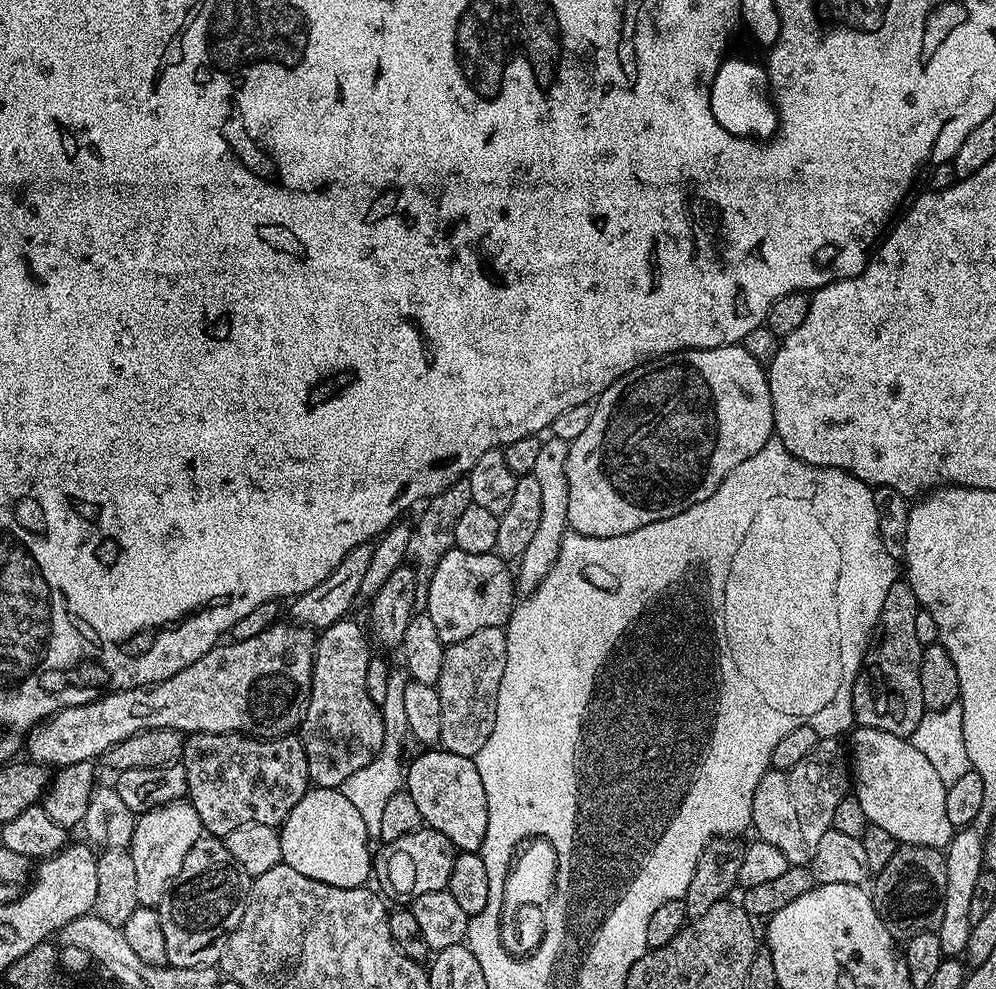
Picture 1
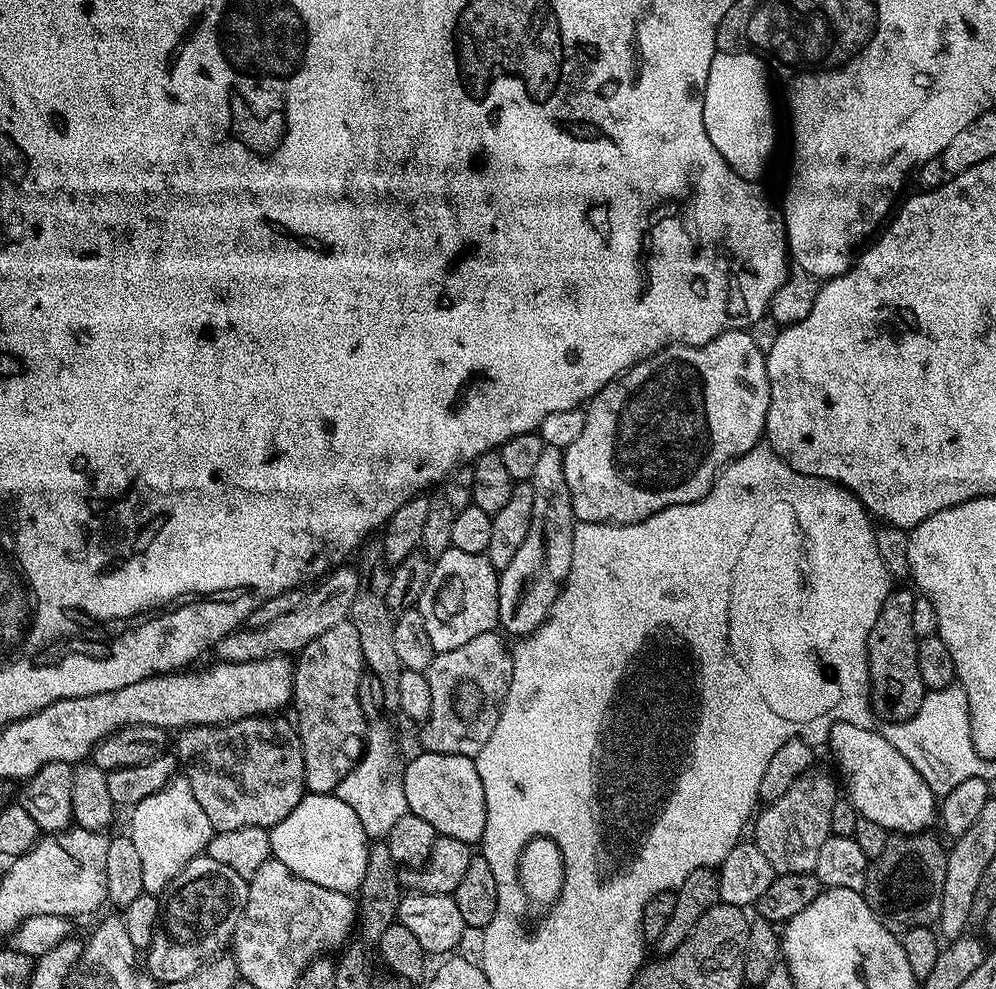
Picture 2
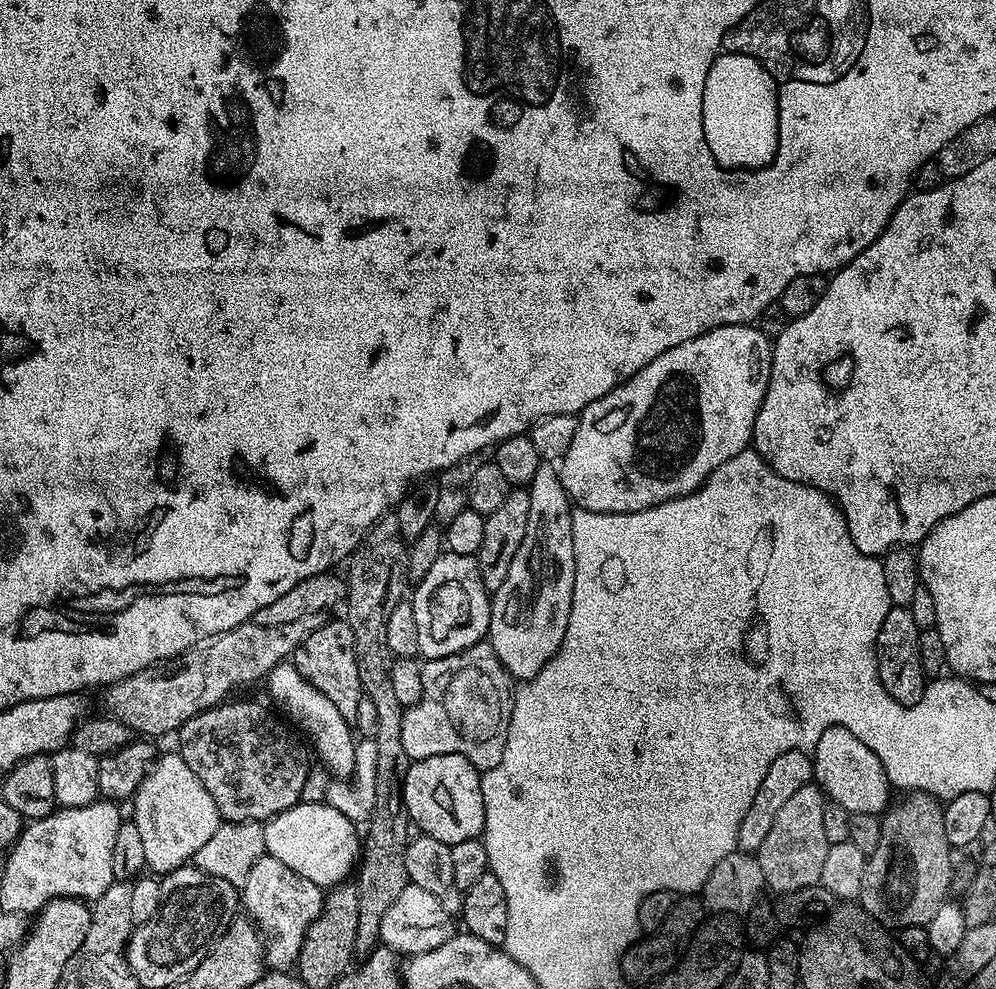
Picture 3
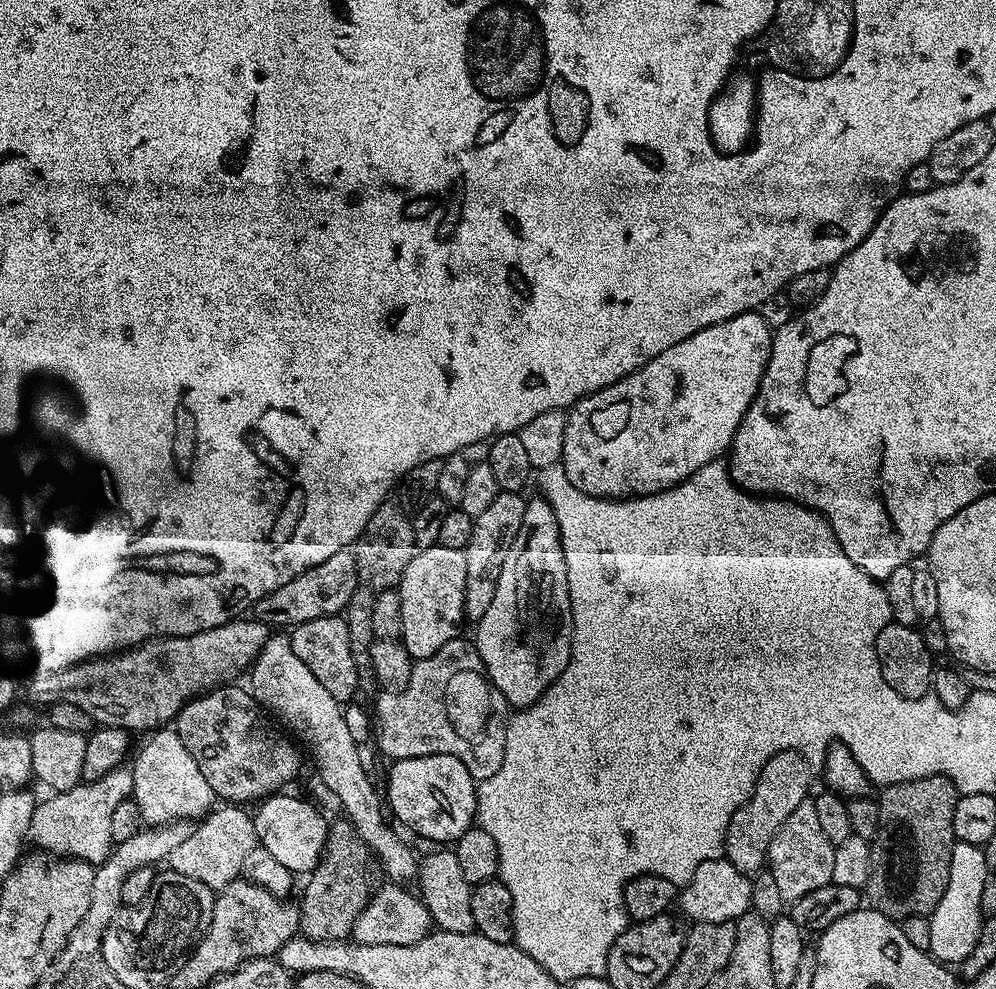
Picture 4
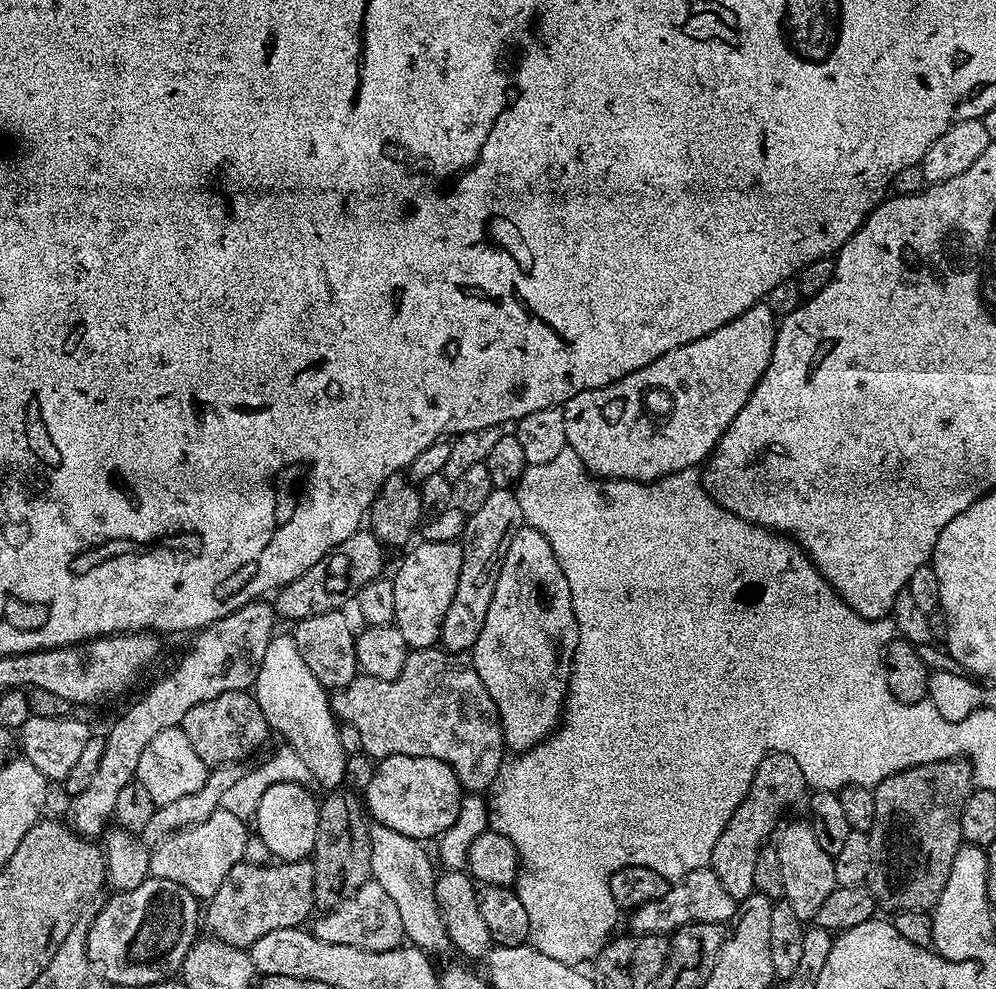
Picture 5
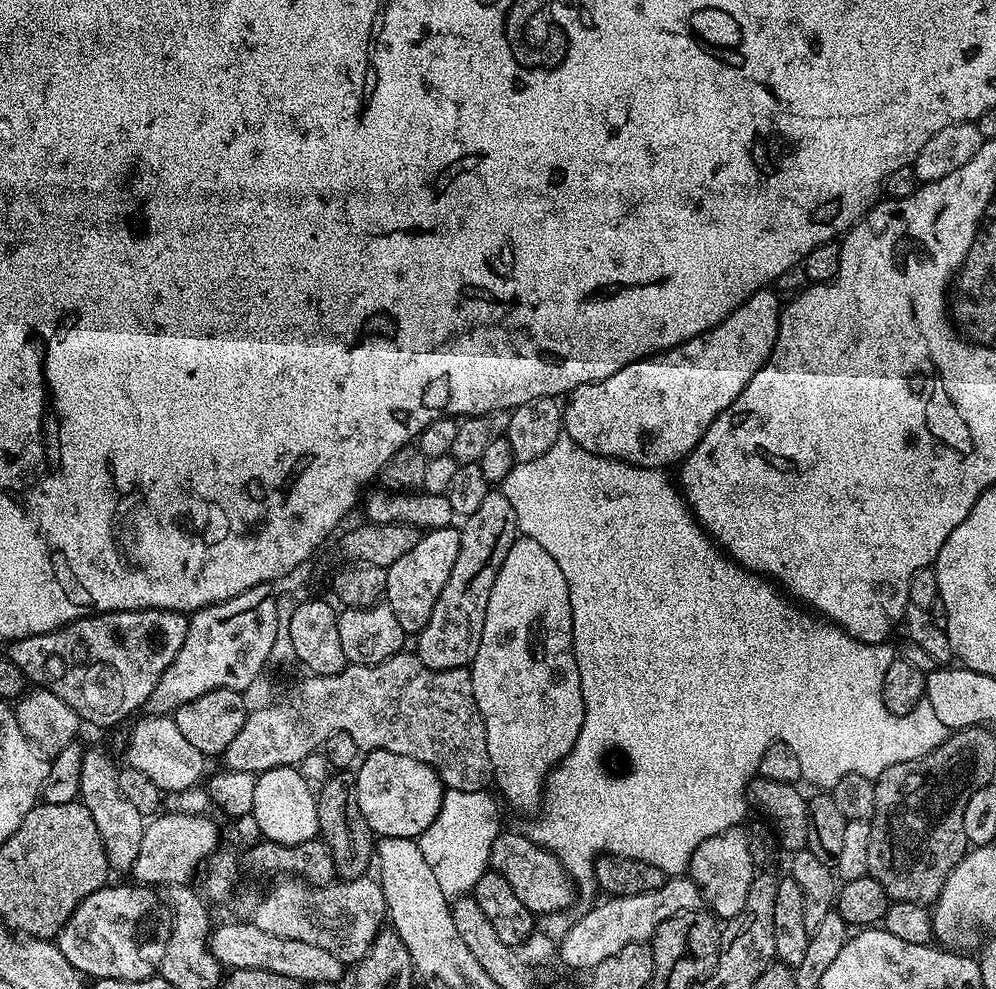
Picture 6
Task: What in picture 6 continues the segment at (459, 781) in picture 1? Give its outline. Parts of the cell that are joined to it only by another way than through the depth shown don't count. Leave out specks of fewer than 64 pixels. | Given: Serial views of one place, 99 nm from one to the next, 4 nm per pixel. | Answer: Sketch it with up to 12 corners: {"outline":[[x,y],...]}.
{"outline":[[374,750],[354,775],[377,837],[418,838],[446,789],[426,762]]}

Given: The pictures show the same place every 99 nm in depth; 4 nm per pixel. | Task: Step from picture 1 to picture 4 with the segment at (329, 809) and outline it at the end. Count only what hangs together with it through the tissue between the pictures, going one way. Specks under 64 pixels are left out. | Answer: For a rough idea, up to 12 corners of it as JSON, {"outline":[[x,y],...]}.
{"outline":[[273,794],[252,816],[259,847],[293,874],[320,860],[329,821],[311,799]]}

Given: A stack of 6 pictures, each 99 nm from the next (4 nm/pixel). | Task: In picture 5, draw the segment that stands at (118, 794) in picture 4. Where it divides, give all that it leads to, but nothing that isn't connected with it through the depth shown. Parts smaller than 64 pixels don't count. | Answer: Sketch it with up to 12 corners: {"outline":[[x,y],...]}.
{"outline":[[253,600],[199,629],[184,657],[104,736],[70,800],[81,836],[109,827],[157,734],[198,702],[255,685],[274,608]]}

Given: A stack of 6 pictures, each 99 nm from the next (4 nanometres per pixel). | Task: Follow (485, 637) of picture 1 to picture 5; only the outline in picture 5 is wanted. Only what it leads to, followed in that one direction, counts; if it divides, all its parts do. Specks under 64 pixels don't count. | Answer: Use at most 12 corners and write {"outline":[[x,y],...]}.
{"outline":[[409,651],[331,693],[367,755],[446,762],[468,794],[506,763],[471,663]]}

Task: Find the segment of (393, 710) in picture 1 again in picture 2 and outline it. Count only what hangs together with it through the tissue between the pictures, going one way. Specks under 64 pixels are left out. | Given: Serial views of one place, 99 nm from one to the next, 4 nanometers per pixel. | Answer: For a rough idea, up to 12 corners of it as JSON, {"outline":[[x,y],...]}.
{"outline":[[387,719],[368,725],[364,755],[335,795],[380,842],[409,815],[388,771],[396,744]]}

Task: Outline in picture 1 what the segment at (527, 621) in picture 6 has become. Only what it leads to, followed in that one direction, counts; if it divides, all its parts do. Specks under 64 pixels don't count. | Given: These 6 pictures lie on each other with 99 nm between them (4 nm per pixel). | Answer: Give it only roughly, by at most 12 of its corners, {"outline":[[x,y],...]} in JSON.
{"outline":[[542,439],[531,476],[542,522],[514,572],[531,594],[558,558],[569,531],[569,441]]}

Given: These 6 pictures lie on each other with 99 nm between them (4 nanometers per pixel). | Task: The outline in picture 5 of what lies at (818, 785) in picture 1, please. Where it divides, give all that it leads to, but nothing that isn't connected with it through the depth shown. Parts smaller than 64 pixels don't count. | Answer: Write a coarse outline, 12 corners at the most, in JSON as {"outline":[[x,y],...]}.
{"outline":[[811,824],[774,840],[783,899],[812,922],[838,886]]}

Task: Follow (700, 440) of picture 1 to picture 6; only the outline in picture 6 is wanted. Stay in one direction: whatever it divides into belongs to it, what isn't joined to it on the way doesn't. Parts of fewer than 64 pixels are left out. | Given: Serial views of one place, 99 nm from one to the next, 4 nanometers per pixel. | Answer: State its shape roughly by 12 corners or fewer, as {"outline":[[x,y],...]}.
{"outline":[[782,301],[568,393],[582,450],[667,469],[774,350]]}

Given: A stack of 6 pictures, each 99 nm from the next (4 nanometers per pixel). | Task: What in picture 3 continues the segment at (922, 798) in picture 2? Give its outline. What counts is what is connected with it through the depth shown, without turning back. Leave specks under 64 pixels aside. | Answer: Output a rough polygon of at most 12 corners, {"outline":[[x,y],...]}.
{"outline":[[848,727],[812,749],[813,779],[851,814],[881,815],[892,787]]}

